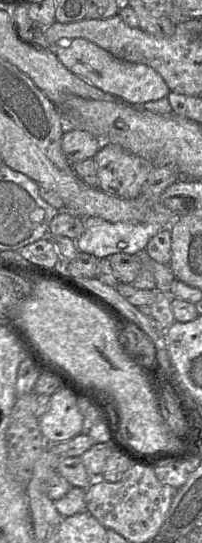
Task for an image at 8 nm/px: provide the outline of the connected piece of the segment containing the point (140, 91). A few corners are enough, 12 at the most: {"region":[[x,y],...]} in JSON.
{"region":[[84,38],[52,46],[73,74],[129,105],[167,97],[153,68]]}

